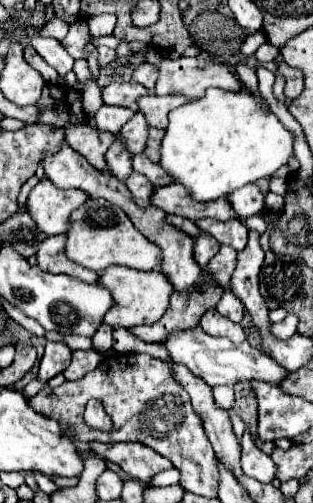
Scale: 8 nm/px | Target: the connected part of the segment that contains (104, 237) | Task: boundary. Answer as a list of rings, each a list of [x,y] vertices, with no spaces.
[[[87,198],[85,204],[81,204],[77,210],[73,210],[73,214],[69,216],[69,230],[65,232],[67,244],[65,244],[65,254],[71,262],[85,266],[89,270],[95,270],[97,274],[101,274],[107,266],[127,266],[127,268],[135,268],[135,270],[155,270],[161,264],[161,252],[159,248],[149,242],[129,220],[129,216],[97,198]]]

